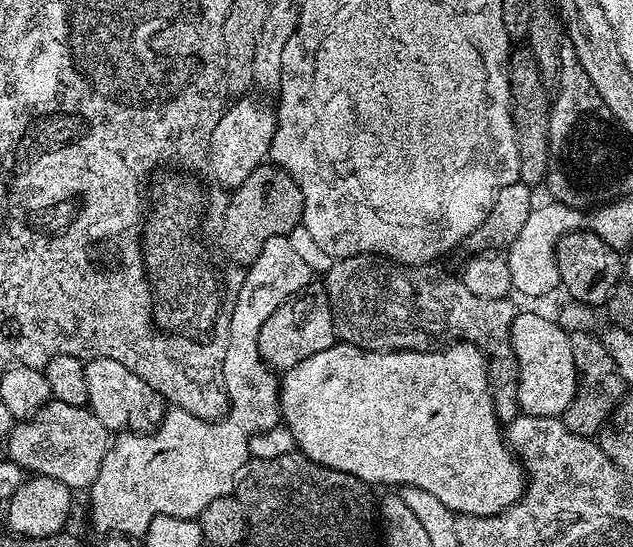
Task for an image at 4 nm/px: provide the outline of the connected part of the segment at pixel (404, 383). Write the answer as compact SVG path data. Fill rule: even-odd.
M337 341L333 347L323 349L314 356L300 361L293 368L286 370L280 376L281 388L281 417L284 426L289 426L293 434L296 450L307 456L311 461L319 465L327 465L331 469L339 469L343 473L351 473L351 477L357 477L363 482L376 485L382 483L385 489L400 489L402 487L414 487L415 489L427 489L447 509L451 509L458 516L498 515L509 507L514 507L525 494L527 476L521 465L521 460L513 454L503 434L503 424L497 417L497 406L493 403L493 388L489 373L489 361L485 352L480 351L473 342L453 341L444 349L431 351L365 351L350 343Z

